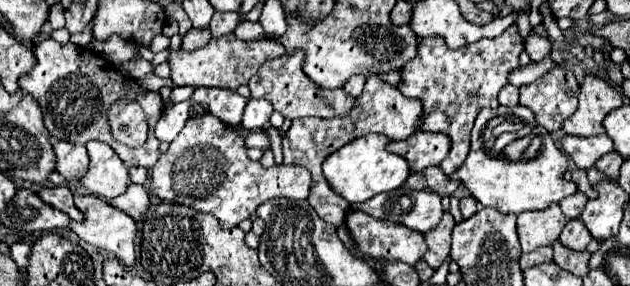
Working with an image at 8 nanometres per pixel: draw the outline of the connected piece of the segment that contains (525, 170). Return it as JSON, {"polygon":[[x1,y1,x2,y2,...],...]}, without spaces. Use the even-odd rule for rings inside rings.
{"polygon":[[499,106,495,110,481,110,473,132,471,132,471,152,467,156,467,160,463,162,463,166,453,174,453,178,461,180,473,194,473,198,481,204,481,206,495,206,501,212,527,212,527,210,545,210,549,208,549,204,559,204,563,198,571,196,577,192,577,186,573,182,567,182,563,176,569,168,569,158,555,146,551,134,539,126,535,122,535,116,529,108,525,106,517,106,517,108,505,108],[495,116,515,116,519,118,523,124,531,126,533,132,537,132,537,138,533,140,533,144,537,146,537,152,533,148,531,158,529,160,509,160,507,156,491,156,485,148,483,142,483,124,487,124,491,118]]}

